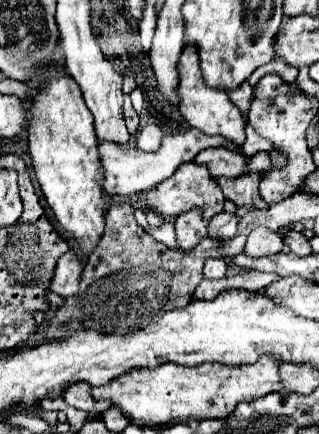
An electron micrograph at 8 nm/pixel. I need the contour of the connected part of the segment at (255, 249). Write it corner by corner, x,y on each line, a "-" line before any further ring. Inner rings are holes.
255,228
249,234
249,240
245,244
245,254
251,258
261,258
269,254
279,254
283,250
283,236
277,230
271,228

